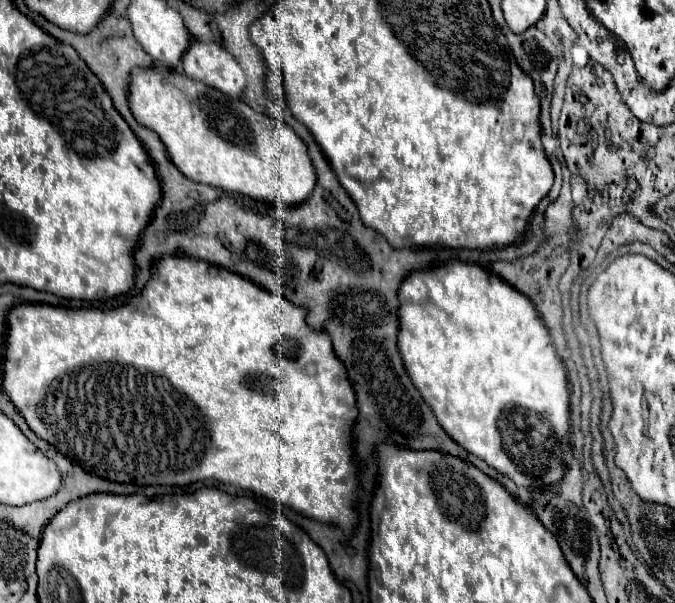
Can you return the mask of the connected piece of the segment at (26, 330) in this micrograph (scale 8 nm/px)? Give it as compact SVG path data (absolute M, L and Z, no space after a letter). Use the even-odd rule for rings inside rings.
M165 256L165 258L159 258L159 260L153 262L151 280L145 284L141 296L137 296L129 304L125 304L121 308L113 308L113 310L91 310L91 308L71 310L71 308L55 308L55 306L49 306L49 304L25 304L25 302L23 304L15 304L9 310L9 314L7 314L7 336L5 336L5 350L3 350L3 376L1 376L1 386L3 386L3 392L9 396L9 400L15 404L15 408L21 412L21 416L25 418L25 422L29 424L29 428L39 438L43 438L45 442L49 442L51 446L55 446L55 450L61 452L65 458L77 462L85 472L91 472L91 474L95 474L95 476L99 476L103 480L123 482L123 484L135 482L135 484L141 484L141 486L151 486L151 484L185 486L185 484L193 484L193 482L199 482L199 480L219 480L219 482L233 484L237 488L247 488L247 490L251 490L256 495L293 508L293 510L297 510L299 514L303 514L307 518L313 518L313 520L319 520L319 522L337 524L347 534L351 534L351 530L353 530L353 526L357 522L355 520L355 512L353 512L353 498L355 498L355 492L357 492L357 474L355 474L355 466L353 466L353 460L351 460L349 432L351 432L351 424L356 422L359 410L357 408L355 392L353 392L353 388L351 388L351 384L347 380L347 374L345 374L343 364L339 362L339 358L335 356L335 352L331 348L329 336L309 330L309 326L305 324L305 312L301 308L293 306L289 300L283 300L283 296L273 294L269 290L263 290L257 284L253 284L251 280L247 280L247 278L235 274L235 272L229 272L225 268L213 266L213 264L203 262L203 260L197 260L197 258L185 258L185 256ZM199 420L201 420L203 430L193 428L193 422L199 422Z

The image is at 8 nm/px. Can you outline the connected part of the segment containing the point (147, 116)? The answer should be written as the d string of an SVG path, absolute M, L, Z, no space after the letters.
M133 68L127 102L135 120L159 136L175 168L189 180L197 180L225 192L245 194L253 200L275 202L281 206L301 204L313 192L317 180L315 168L301 138L285 122L273 120L253 110L239 98L231 98L199 80L191 80L191 76L173 68Z

